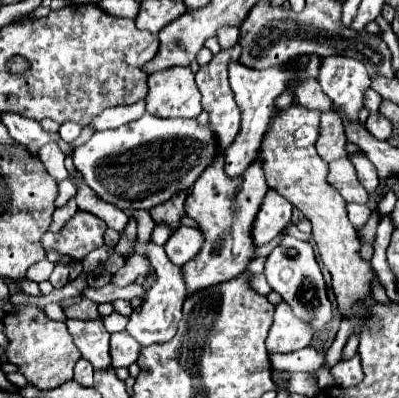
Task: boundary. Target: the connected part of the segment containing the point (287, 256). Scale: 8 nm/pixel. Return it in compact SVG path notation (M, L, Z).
M283 239L281 245L275 247L271 255L267 257L267 283L291 305L293 313L299 319L303 319L313 331L323 329L333 319L331 303L325 291L325 281L323 281L321 269L317 265L317 259L309 241Z

